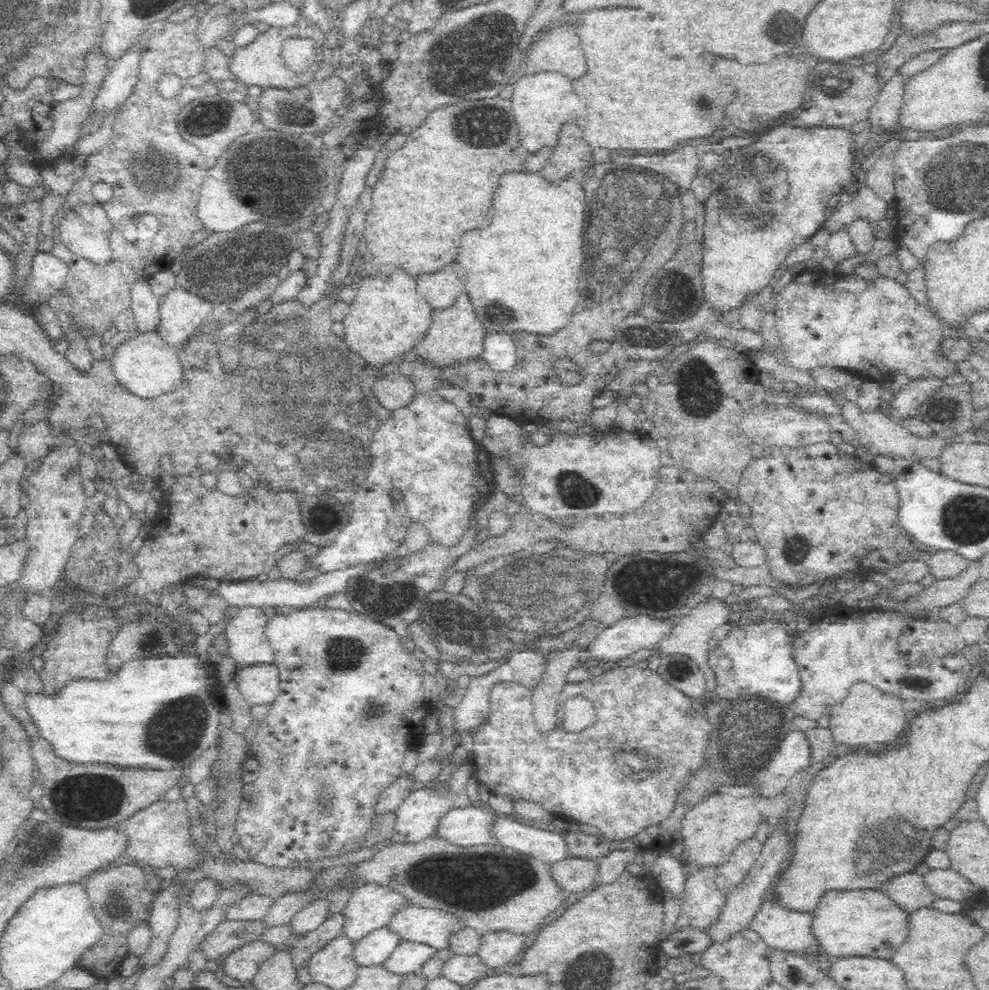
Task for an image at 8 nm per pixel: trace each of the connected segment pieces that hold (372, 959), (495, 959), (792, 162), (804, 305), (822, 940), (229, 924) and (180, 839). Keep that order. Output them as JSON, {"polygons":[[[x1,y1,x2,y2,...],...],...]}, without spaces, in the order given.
{"polygons":[[[379,927,353,942,350,950,352,963,356,966,378,965,400,942,396,936]],[[504,931,485,933,480,935,480,943,474,954,486,968,498,968,517,955,523,947,525,937,514,936]],[[780,124,752,144,740,146,742,152,726,156,724,164,708,173,710,196,703,202,703,283,705,299,711,308,743,307,745,298,768,286,781,270,783,259,807,242,830,209,829,197,851,182,856,150,854,133,846,124,832,126,788,126]],[[822,269,802,270,773,305,775,326,787,364,806,373,815,366,903,372,910,379,950,374,956,367,935,353,944,327,916,303,903,284,881,276,873,283,863,275,843,277]],[[874,889,828,890,822,892,808,926,818,946,832,958,872,956,886,958,904,940,906,914,894,902]],[[268,919,253,920,227,920,220,922,218,926,207,936,206,943,198,948,203,949,208,958,221,959,230,950,255,939,263,938,265,932,272,928]],[[179,798,175,801,158,800,134,813,127,821,127,830,131,834,131,845,127,850,139,864,152,864,158,867,170,864,176,868,188,866,192,868,197,860,195,847,189,843,187,830,187,814,184,812,186,800]]]}

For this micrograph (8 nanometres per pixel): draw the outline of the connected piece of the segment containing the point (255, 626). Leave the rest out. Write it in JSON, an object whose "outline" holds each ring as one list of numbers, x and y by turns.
{"outline":[[243,606,238,614,232,615,222,630,224,652,212,650,215,662,228,658,236,668,271,663,274,658,268,639,262,635,260,624,266,615,259,607]]}

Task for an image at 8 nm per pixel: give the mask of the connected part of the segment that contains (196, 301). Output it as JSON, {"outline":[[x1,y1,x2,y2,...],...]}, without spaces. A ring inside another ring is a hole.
{"outline":[[170,288,158,298,158,318,156,330,164,342,175,347,183,344,196,331,216,307,210,300,200,298,185,288]]}

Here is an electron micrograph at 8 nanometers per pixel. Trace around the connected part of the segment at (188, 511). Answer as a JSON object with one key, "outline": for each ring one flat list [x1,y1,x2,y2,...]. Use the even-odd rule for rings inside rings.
{"outline":[[170,464,166,472,160,470,153,476,159,510,147,519,148,536,134,555,134,560,140,567,140,576,122,588,128,601,142,600,147,606,160,603,166,592,176,592,175,587,180,581,193,577,208,577,224,582,263,576,276,564,274,554,279,544,286,545,308,538,301,522,301,513,298,512,298,500,294,490,277,488,277,484,268,481,260,473,258,480,252,480,250,488,246,484,242,485,240,480,238,493,222,493,216,488,207,489,199,482,199,478,199,475,178,473,175,466]]}

